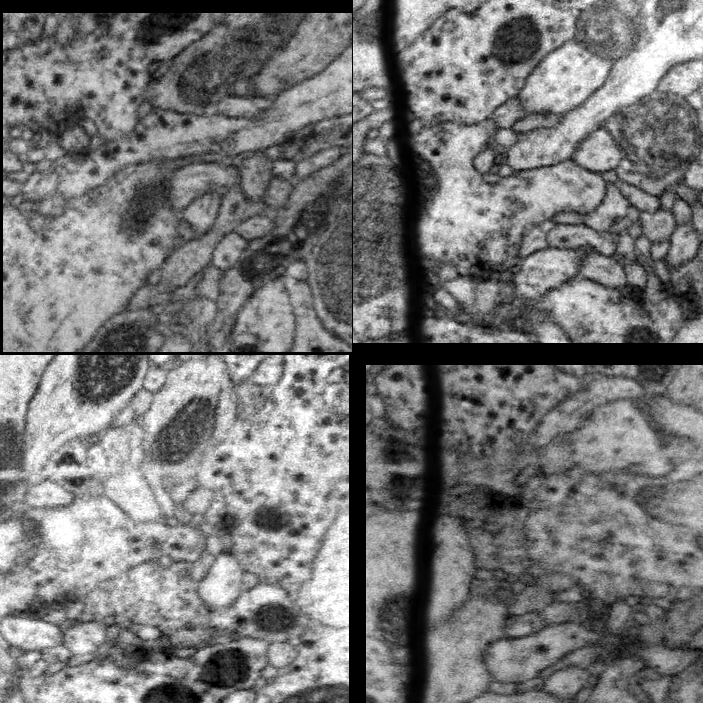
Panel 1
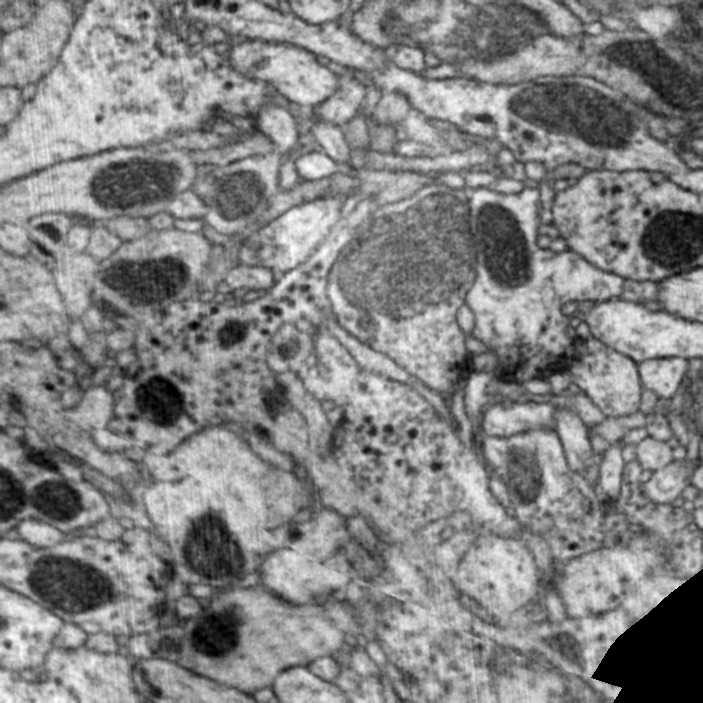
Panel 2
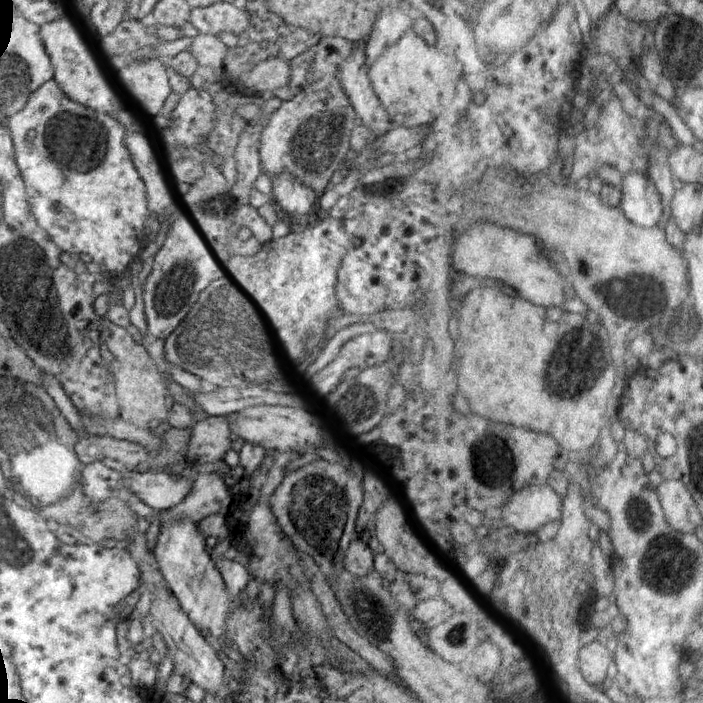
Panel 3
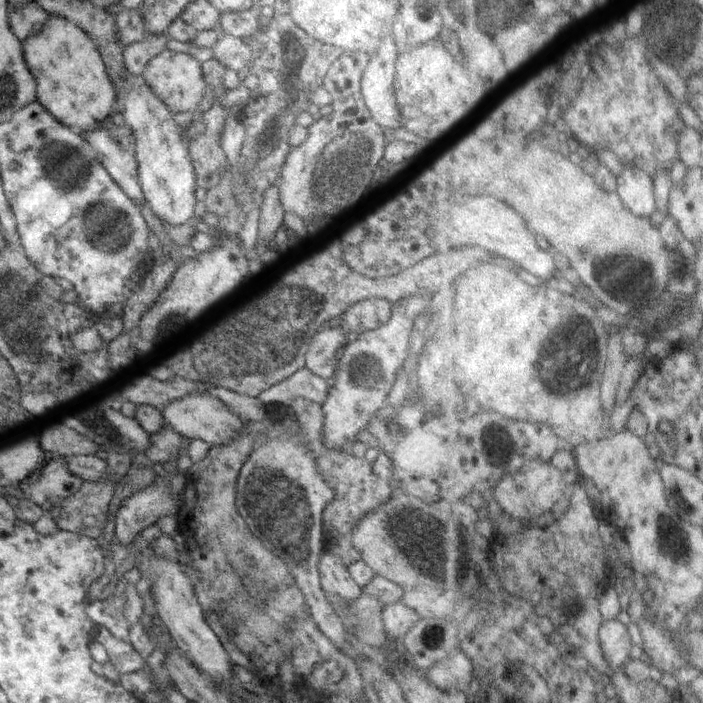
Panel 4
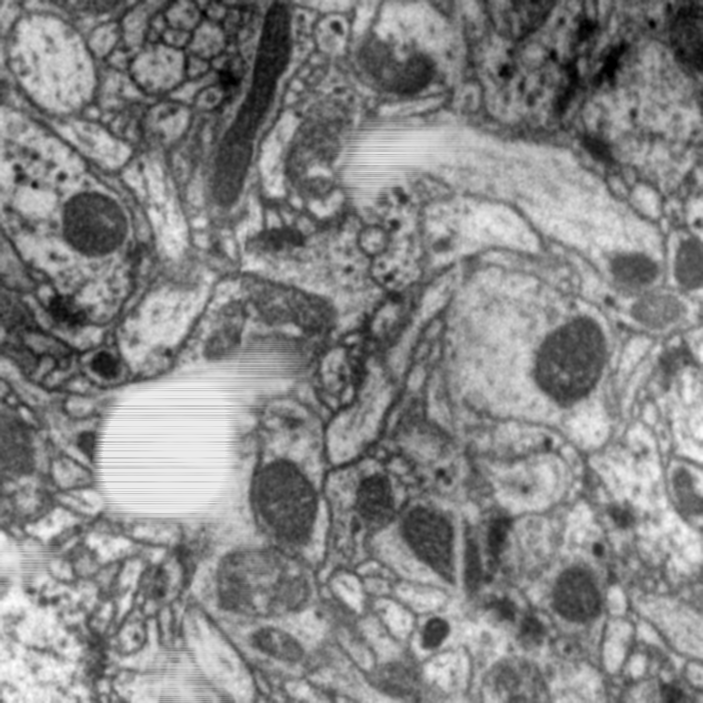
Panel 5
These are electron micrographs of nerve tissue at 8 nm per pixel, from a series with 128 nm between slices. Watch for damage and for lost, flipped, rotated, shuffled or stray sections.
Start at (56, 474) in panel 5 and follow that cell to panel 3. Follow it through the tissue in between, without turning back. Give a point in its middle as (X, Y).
(90, 450)

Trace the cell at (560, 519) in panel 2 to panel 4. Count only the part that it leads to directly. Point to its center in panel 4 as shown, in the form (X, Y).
(342, 80)

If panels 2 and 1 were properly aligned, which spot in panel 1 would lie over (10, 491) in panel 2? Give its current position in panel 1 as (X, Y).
(182, 690)

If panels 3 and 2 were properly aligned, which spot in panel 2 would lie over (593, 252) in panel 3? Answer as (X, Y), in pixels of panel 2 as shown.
(290, 618)

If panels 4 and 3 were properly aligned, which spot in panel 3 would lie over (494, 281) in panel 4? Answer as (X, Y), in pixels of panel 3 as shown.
(488, 305)

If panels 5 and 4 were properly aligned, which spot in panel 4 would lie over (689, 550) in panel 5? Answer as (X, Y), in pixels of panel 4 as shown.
(683, 558)

